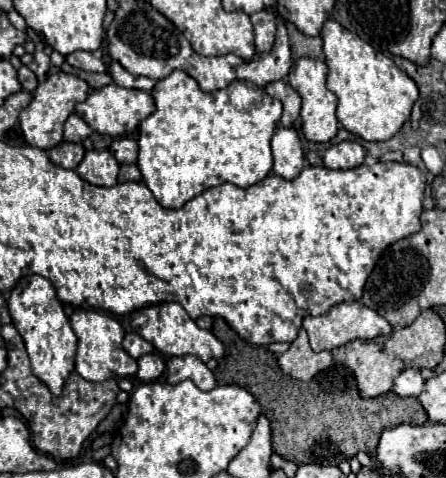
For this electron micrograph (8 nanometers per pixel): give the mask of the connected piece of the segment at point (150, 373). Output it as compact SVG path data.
M150 353L138 359L138 377L142 381L156 381L164 373L164 359L158 353Z

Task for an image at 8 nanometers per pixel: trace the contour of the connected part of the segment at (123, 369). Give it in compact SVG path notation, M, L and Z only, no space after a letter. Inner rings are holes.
M78 309L70 315L70 325L78 337L78 351L76 351L76 371L86 381L106 381L106 379L122 379L136 375L136 359L128 357L122 349L124 329L122 325L104 311L94 309Z

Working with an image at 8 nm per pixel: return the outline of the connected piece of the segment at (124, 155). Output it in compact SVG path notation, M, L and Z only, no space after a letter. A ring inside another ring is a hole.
M128 137L114 139L108 149L114 153L118 163L134 163L138 157L138 145L134 139L128 139Z

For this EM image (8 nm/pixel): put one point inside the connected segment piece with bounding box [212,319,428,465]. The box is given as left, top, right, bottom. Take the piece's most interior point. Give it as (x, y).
(307, 426)

